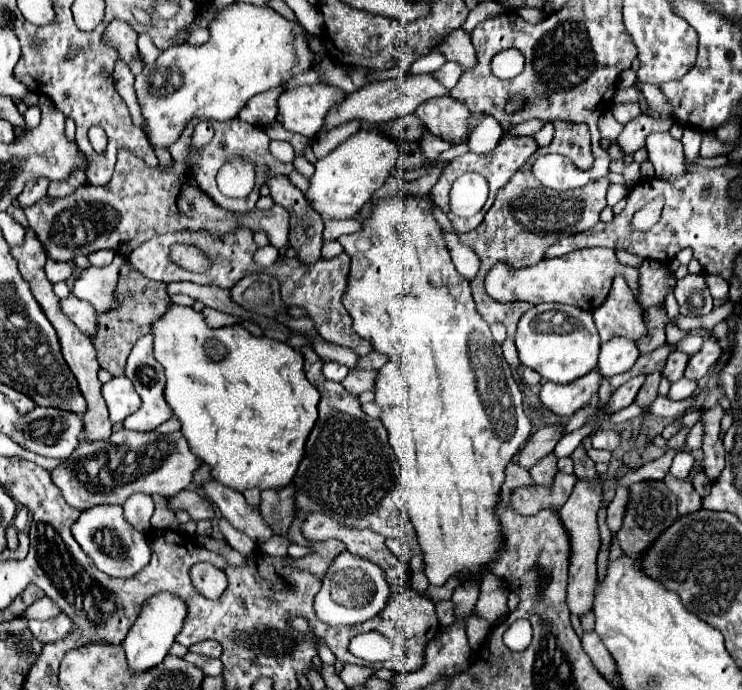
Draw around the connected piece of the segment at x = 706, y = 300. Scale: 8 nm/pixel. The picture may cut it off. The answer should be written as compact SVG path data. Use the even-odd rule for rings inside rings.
M688 273L684 279L678 279L674 297L682 315L706 315L712 311L714 299L708 291L704 273Z

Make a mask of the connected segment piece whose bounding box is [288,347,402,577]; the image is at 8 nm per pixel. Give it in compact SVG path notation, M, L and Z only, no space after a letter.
M302 347L306 379L320 391L318 421L306 441L306 455L298 465L294 477L296 489L296 515L288 529L288 539L296 545L309 546L312 553L302 559L288 559L288 565L298 571L308 571L324 577L332 559L346 550L341 541L310 543L300 531L300 523L312 511L324 511L332 519L350 527L370 527L372 531L392 537L392 527L402 525L400 509L392 501L392 489L398 479L398 461L388 443L388 431L378 419L368 417L360 409L356 395L350 395L340 383L328 381L322 375L322 361L310 349Z

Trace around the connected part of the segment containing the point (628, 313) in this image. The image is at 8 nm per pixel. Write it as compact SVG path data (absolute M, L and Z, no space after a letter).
M616 285L610 289L608 299L600 309L594 311L594 321L602 341L610 341L616 335L642 337L646 335L646 325L640 307L632 299L628 285Z

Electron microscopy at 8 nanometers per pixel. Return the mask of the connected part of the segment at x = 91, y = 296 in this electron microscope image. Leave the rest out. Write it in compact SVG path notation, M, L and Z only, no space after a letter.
M117 253L112 265L108 265L104 269L90 267L90 269L82 271L82 275L76 279L76 283L72 287L72 293L78 299L92 303L100 315L118 311L122 305L116 297L116 283L118 283L118 271L126 260L127 256Z

